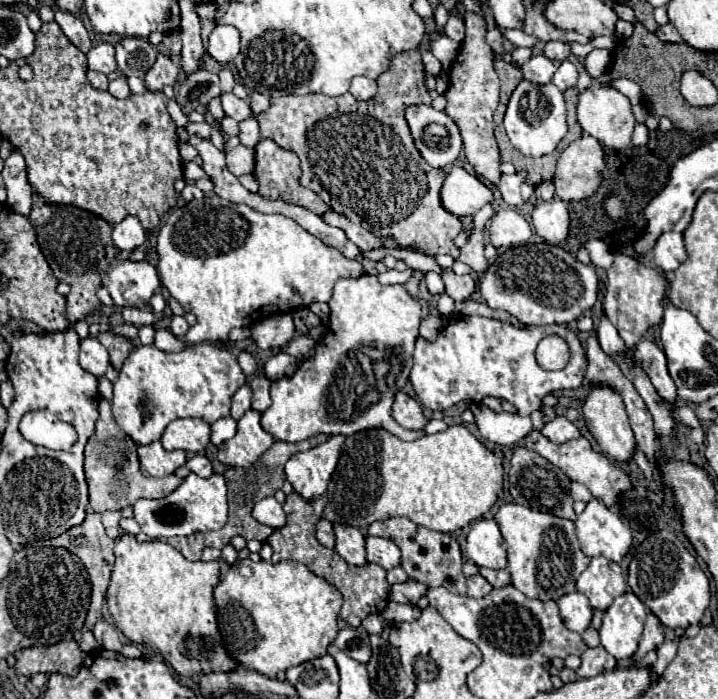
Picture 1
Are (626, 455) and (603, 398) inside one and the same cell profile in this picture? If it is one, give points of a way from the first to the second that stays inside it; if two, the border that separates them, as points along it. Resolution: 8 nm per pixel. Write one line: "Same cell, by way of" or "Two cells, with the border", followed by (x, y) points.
Same cell, by way of (612, 445), (608, 403)

